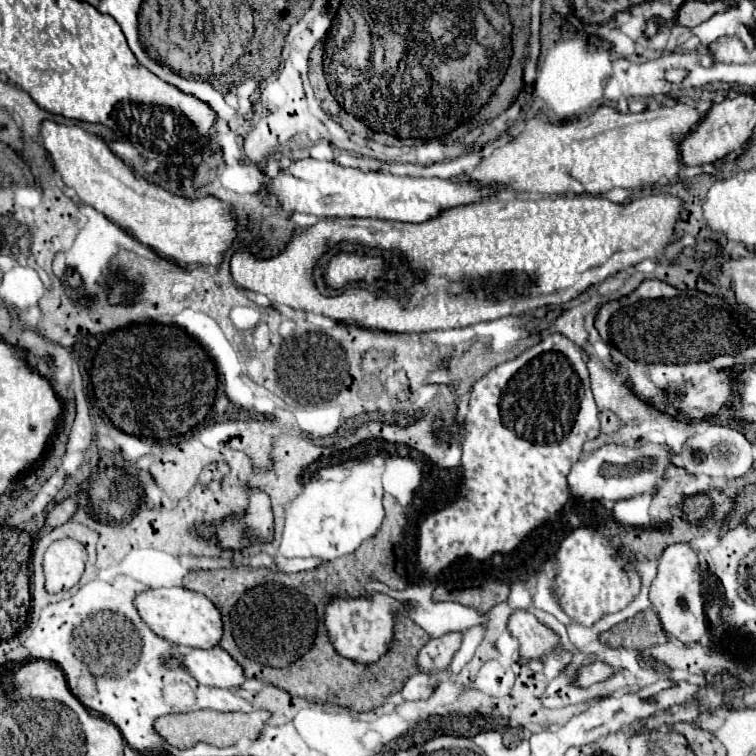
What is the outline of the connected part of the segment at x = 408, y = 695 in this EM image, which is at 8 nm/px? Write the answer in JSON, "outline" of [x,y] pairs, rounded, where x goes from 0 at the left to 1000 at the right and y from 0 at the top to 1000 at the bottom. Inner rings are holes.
{"outline":[[[554,890],[554,893],[541,896],[530,919],[533,919],[533,925],[541,925],[541,927],[565,925],[573,919],[575,911],[578,911],[578,896],[570,896],[567,890]]]}

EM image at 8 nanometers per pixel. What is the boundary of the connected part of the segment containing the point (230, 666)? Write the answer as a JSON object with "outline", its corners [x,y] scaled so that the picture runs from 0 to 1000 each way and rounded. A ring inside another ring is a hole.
{"outline":[[[292,856],[255,858],[239,869],[242,885],[269,906],[308,911],[324,901],[321,882]]]}

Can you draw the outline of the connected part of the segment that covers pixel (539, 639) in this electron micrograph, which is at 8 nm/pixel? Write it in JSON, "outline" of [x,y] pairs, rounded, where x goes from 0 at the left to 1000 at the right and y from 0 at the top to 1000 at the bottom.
{"outline":[[[679,808],[671,832],[689,851],[689,866],[694,872],[718,872],[739,856],[739,843],[713,824],[702,808]]]}

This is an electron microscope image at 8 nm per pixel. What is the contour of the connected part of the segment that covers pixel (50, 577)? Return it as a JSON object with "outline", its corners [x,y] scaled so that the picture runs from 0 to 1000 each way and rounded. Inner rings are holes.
{"outline":[[[99,713],[70,716],[57,734],[57,758],[62,784],[91,782],[107,766],[115,745],[115,729]]]}

